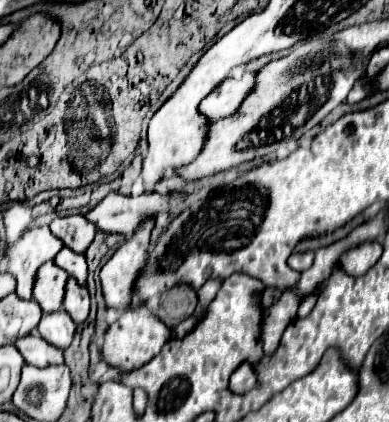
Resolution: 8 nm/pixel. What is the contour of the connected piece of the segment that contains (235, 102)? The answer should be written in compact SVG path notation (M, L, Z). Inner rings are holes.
M244 72L236 78L226 78L216 90L208 94L206 100L202 100L202 114L210 118L210 122L216 122L218 118L230 116L238 112L244 98L254 90L258 72Z

